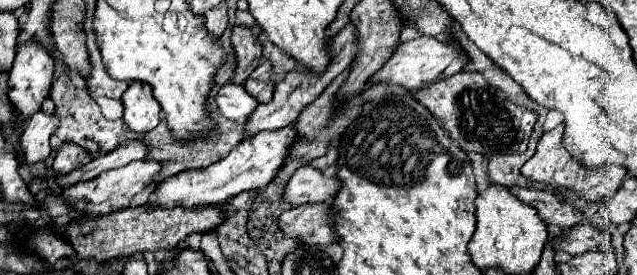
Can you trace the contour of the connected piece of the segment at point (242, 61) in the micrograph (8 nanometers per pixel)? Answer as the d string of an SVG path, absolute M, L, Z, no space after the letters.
M235 25L231 33L231 43L237 51L237 69L231 81L243 85L247 77L253 73L253 69L261 63L261 43L255 37L255 33L245 25Z

